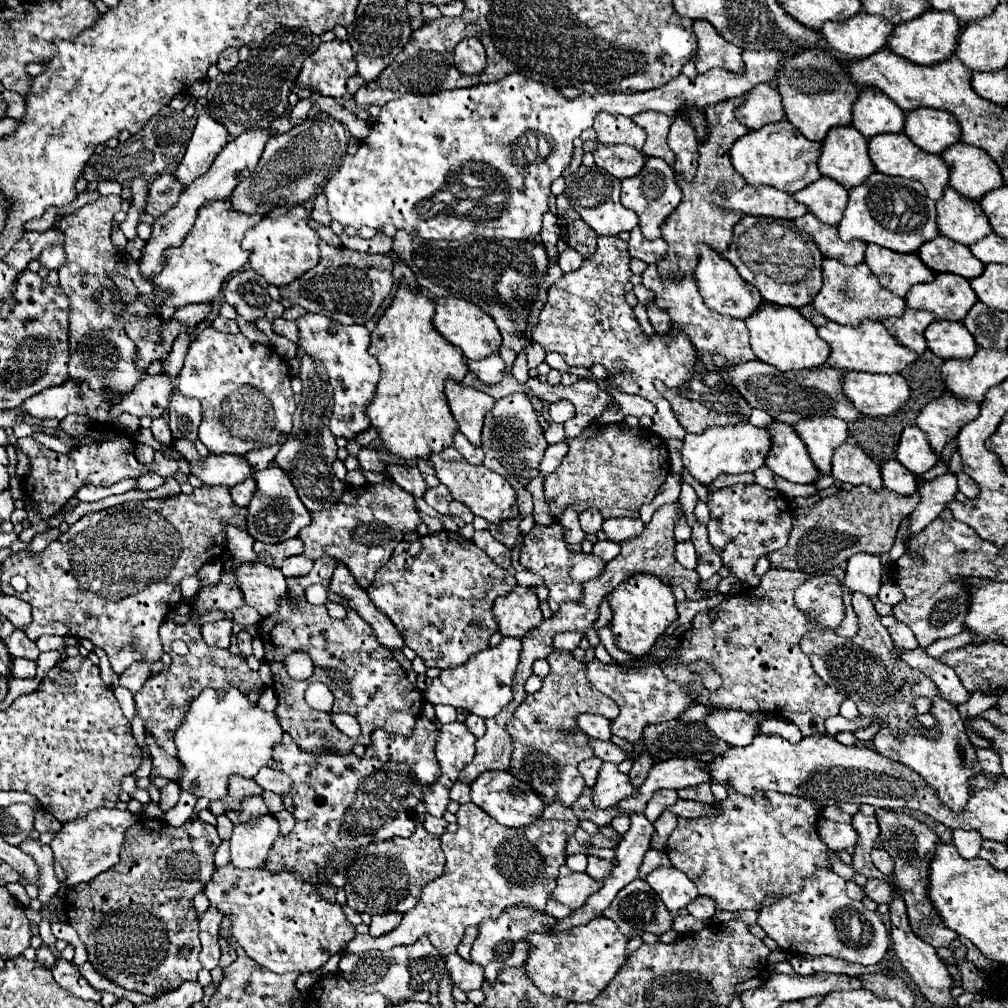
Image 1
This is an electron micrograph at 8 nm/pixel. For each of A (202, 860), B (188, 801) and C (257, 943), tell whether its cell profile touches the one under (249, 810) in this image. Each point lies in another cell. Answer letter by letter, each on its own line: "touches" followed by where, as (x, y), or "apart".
A: apart
B: apart
C: apart

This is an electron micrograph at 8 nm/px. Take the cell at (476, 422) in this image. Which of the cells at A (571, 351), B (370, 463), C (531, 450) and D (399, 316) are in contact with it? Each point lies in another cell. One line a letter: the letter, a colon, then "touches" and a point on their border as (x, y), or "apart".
A: apart
B: apart
C: touches (483, 422)
D: touches (447, 403)

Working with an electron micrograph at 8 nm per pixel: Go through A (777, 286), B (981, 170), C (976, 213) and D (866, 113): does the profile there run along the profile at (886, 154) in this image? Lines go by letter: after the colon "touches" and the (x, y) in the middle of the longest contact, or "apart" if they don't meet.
A: apart
B: touches (948, 168)
C: touches (942, 193)
D: touches (885, 133)

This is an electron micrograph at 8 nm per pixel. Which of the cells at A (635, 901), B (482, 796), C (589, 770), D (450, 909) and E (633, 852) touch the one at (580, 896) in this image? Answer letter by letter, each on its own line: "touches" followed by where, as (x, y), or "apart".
A: apart
B: apart
C: apart
D: touches (557, 877)
E: touches (589, 897)

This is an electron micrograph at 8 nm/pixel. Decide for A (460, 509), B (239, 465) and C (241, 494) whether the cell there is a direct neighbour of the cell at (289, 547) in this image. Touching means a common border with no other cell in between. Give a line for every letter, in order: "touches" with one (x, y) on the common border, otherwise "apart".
A: apart
B: apart
C: apart

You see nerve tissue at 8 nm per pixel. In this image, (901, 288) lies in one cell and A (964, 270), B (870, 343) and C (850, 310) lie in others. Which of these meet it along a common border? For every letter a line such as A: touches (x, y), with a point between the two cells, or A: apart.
A: touches (924, 264)
B: apart
C: touches (880, 282)

